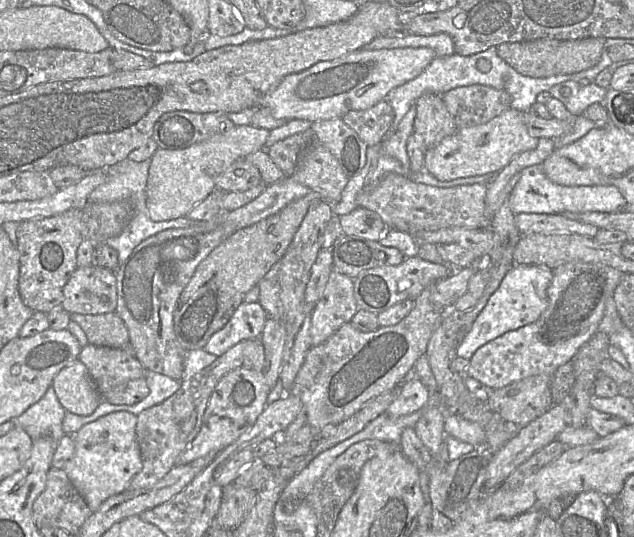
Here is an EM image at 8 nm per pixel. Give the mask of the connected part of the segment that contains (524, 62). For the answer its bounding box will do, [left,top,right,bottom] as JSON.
[496,37,605,78]

